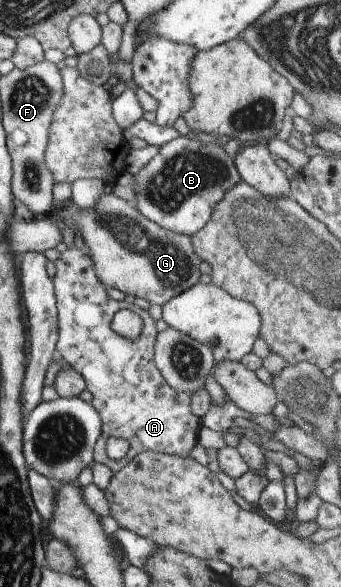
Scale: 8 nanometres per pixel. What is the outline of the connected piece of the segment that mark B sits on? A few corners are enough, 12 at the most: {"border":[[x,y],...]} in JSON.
{"border":[[179,136],[134,175],[134,207],[190,237],[241,179],[213,139]]}

